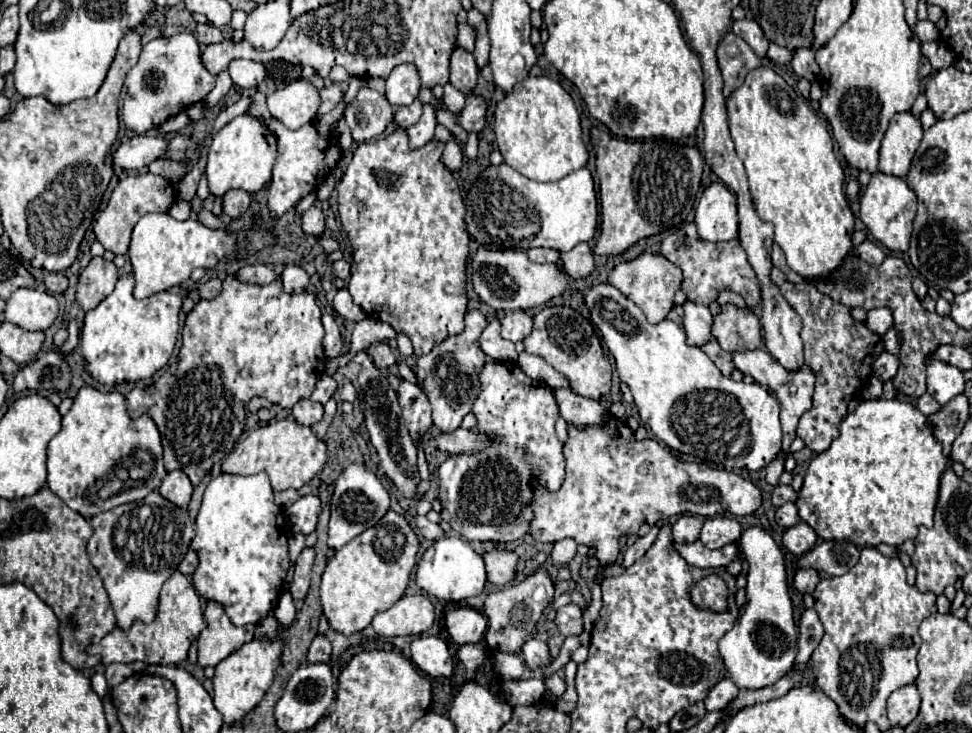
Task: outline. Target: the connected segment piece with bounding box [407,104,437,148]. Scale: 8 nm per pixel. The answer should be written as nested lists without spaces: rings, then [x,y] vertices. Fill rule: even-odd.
[[[425,104],[425,106],[423,106],[423,116],[421,116],[421,120],[419,120],[417,124],[413,124],[411,128],[407,128],[411,148],[419,148],[419,146],[427,144],[427,142],[433,138],[433,134],[435,134],[435,126],[437,126],[435,106]]]

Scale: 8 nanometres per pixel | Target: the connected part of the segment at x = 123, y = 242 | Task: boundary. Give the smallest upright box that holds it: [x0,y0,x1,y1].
[93,172,175,254]

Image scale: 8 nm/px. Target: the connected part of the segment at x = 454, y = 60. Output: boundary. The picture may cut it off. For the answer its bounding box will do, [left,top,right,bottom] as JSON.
[451,48,479,96]

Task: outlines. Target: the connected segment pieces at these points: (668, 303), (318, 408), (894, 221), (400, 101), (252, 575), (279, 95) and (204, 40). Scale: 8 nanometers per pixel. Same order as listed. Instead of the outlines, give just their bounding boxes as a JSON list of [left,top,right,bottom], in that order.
[[609,254,681,324],[293,400,323,426],[861,172,917,252],[385,64,421,106],[191,474,289,626],[267,80,319,130],[197,24,223,44]]

